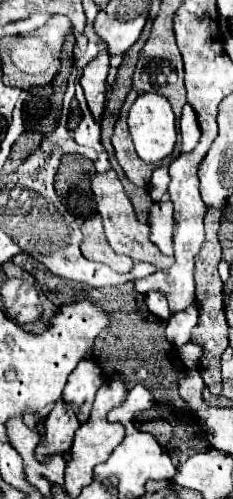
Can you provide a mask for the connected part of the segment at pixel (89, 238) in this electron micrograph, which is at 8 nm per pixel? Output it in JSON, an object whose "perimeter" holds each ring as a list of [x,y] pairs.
{"perimeter":[[[92,215],[84,221],[82,225],[82,245],[80,251],[86,259],[90,261],[100,261],[106,263],[108,267],[112,267],[118,273],[126,273],[132,269],[134,261],[130,257],[122,257],[118,253],[114,253],[104,237],[104,229],[102,229],[102,219],[100,215]]]}

